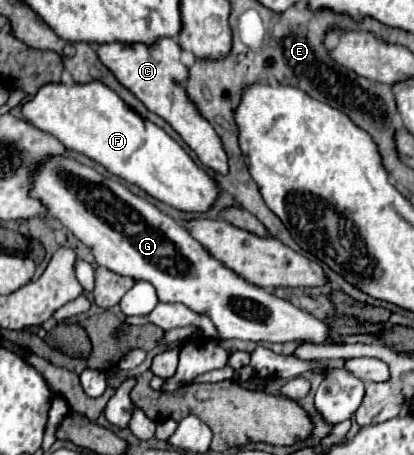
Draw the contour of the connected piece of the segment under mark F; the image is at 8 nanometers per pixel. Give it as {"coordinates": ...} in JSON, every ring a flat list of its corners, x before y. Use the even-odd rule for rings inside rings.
{"coordinates":[[100,80,86,84,46,84,22,104,22,116,38,130,58,138,68,150,102,164,110,174,140,186,146,194,184,212,206,212,218,196,216,182,196,166,184,148,160,126,146,124]]}

